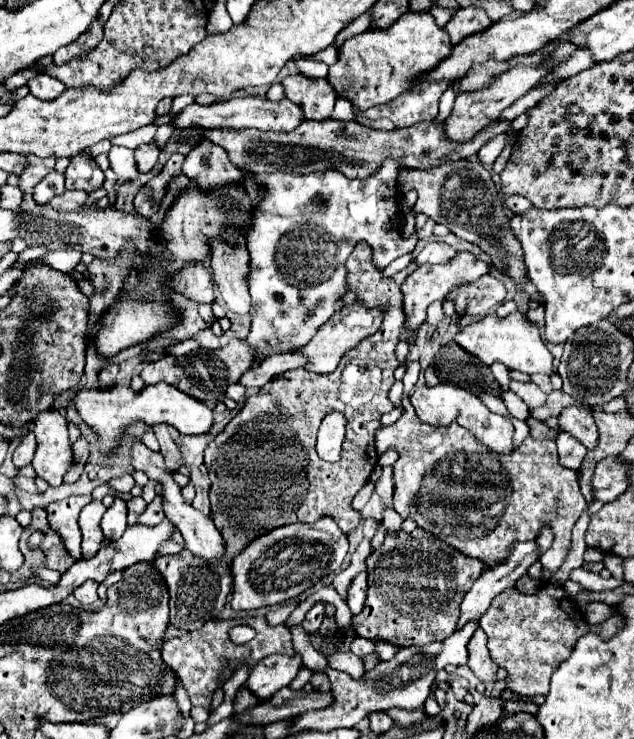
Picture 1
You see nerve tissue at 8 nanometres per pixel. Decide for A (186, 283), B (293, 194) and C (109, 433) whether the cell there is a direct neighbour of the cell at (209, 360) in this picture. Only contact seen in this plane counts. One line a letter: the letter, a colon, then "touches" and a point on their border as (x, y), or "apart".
A: apart
B: touches (252, 345)
C: touches (180, 391)

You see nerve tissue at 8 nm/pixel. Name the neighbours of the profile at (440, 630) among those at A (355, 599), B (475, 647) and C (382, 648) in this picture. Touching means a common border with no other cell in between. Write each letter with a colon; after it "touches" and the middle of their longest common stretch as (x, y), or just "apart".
A: touches (366, 593)
B: apart
C: touches (385, 641)

